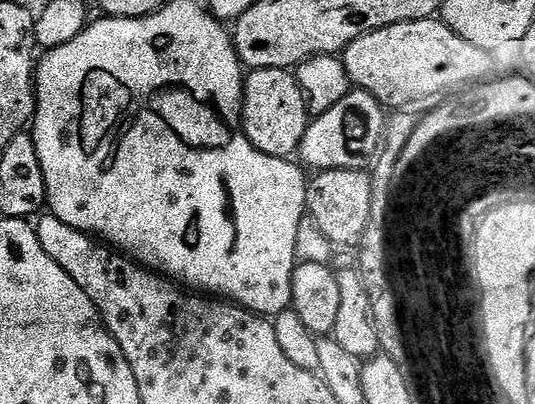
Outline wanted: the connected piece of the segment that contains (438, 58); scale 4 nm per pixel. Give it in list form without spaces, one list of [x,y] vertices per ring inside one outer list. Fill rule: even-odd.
[[[436,17],[395,23],[366,33],[344,48],[342,58],[349,84],[368,91],[389,112],[427,113],[441,102],[440,95],[455,87],[467,88],[493,74],[493,56],[458,37]]]

